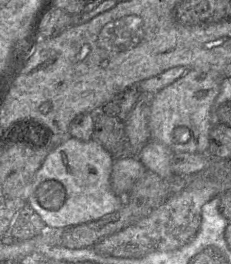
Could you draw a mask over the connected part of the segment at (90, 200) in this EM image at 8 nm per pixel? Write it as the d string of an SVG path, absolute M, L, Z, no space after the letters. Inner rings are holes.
M67 139L51 151L36 172L27 205L42 219L47 229L70 228L99 220L119 210L124 198L114 193L111 173L114 157L100 143L91 139Z

